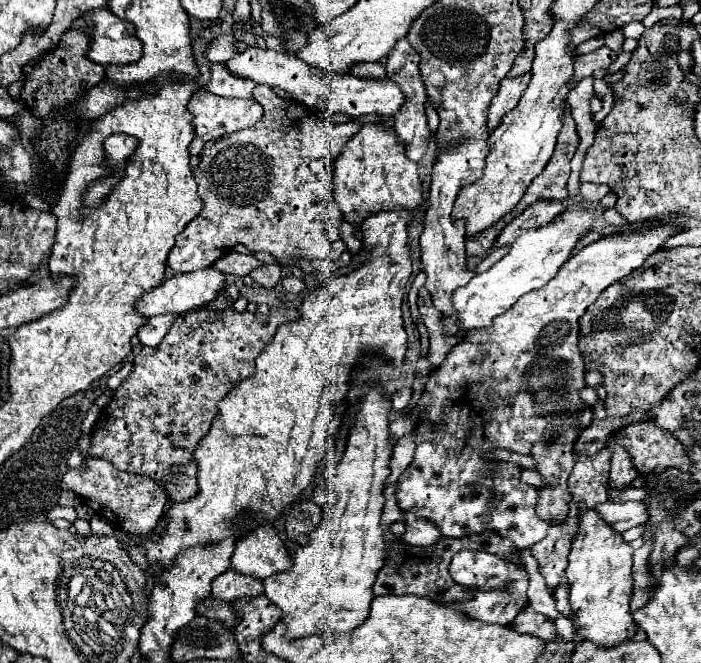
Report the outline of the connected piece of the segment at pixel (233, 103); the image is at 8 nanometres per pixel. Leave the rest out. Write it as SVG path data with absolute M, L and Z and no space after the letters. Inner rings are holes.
M198 88L198 92L194 92L194 96L190 98L188 112L194 116L192 124L196 130L196 136L188 148L192 156L198 156L208 140L220 138L228 132L238 132L238 130L250 128L262 118L262 106L254 98L220 98L216 94L210 94L204 88Z

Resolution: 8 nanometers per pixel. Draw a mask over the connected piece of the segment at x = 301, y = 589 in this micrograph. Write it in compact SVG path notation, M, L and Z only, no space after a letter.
M372 386L360 396L362 410L350 426L344 456L324 474L330 490L336 494L334 504L322 506L324 522L308 534L310 542L292 554L292 568L264 580L266 596L282 610L288 626L288 638L302 638L320 632L350 632L368 618L374 598L372 586L384 564L384 530L380 516L384 508L384 484L390 476L390 406L384 402L384 390Z

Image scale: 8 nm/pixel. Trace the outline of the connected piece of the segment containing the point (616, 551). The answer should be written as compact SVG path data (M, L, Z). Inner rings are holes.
M580 508L578 530L572 536L570 554L568 554L568 568L566 568L566 576L568 576L568 582L570 582L570 606L576 614L572 624L576 628L578 638L590 640L590 642L600 644L600 646L616 646L622 640L632 640L632 636L636 632L636 622L632 620L632 614L630 614L632 554L634 554L634 550L622 538L622 534L612 530L594 510Z

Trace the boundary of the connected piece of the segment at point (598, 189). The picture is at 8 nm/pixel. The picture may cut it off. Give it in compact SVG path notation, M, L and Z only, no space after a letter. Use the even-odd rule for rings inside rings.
M580 184L580 194L584 198L584 202L598 202L602 200L612 188L608 184Z

